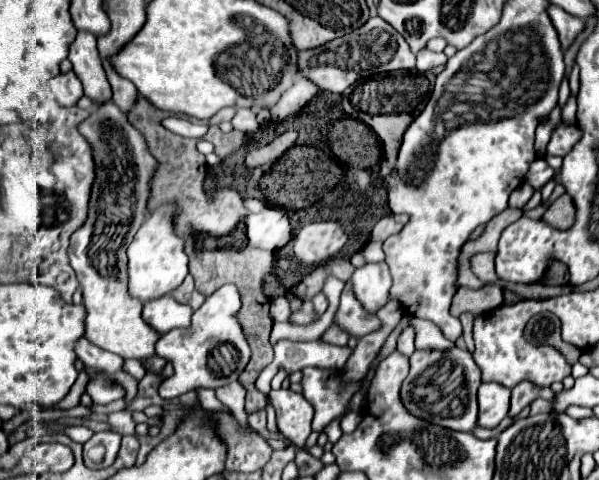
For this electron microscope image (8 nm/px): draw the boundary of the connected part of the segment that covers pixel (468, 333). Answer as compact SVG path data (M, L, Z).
M464 313L464 315L460 315L460 321L463 328L462 337L464 341L466 341L466 347L468 347L468 351L472 351L472 345L474 345L474 340L472 338L472 323L474 323L474 315Z

